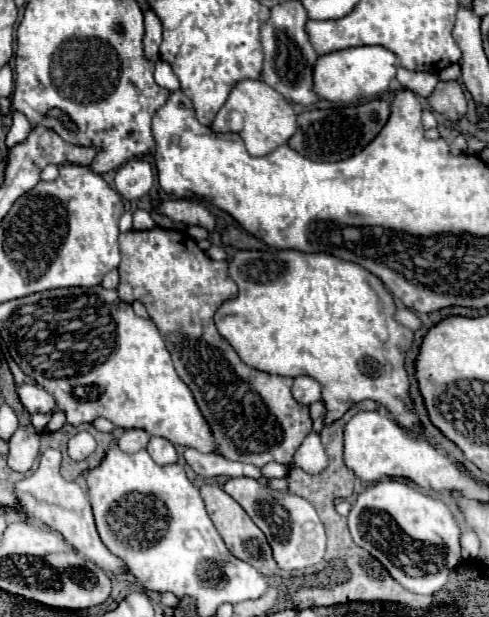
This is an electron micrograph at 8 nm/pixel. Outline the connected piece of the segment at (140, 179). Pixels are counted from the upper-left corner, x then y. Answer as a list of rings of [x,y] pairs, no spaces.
[[[132,159],[116,171],[114,183],[116,183],[118,193],[124,199],[128,199],[128,201],[138,199],[138,197],[146,195],[153,186],[152,166],[144,159]]]

